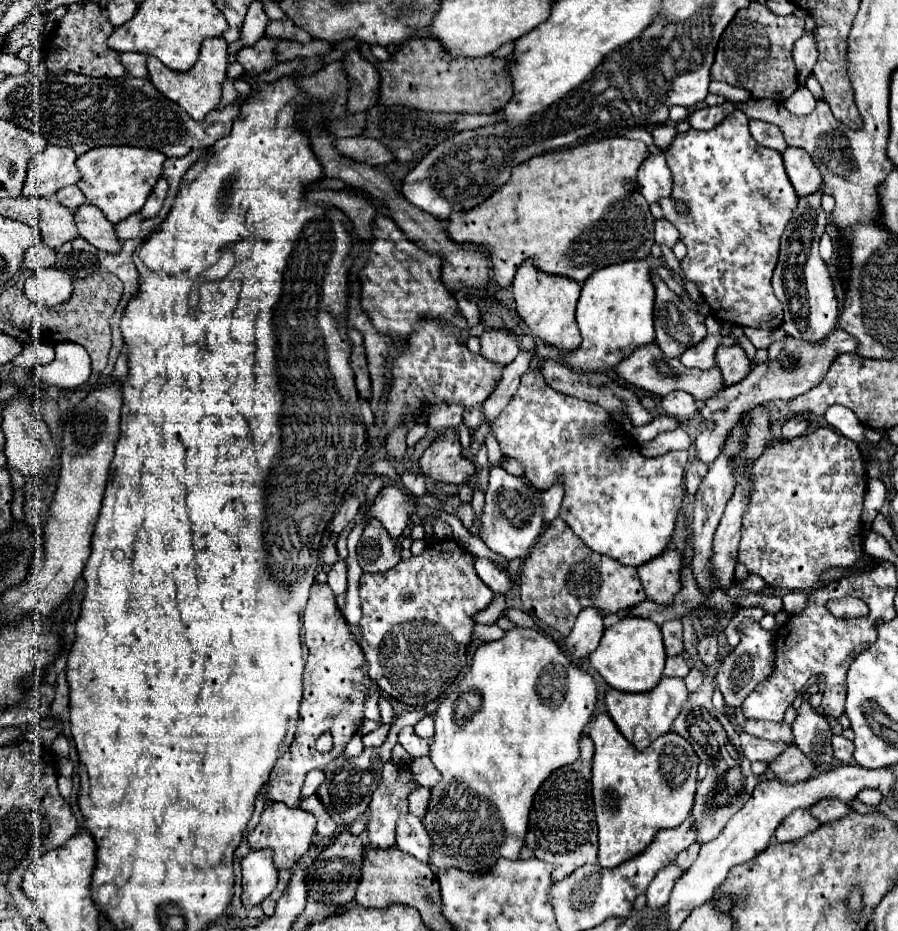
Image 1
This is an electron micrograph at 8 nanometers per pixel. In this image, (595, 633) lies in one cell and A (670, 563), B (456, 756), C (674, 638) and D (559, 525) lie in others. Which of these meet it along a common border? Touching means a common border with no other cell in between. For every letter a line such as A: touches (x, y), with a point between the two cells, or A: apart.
A: apart
B: touches (566, 655)
C: apart
D: touches (579, 614)

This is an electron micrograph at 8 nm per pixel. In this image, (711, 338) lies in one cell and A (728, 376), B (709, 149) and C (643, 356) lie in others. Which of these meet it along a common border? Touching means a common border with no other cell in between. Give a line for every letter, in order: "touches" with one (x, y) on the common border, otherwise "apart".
A: touches (724, 345)
B: touches (716, 319)
C: touches (694, 367)

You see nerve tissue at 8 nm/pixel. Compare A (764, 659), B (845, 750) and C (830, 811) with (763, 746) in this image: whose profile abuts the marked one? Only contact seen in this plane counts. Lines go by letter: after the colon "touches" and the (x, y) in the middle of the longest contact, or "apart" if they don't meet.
A: apart
B: apart
C: apart

